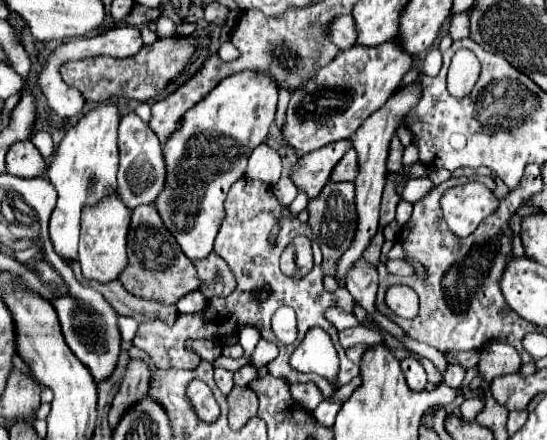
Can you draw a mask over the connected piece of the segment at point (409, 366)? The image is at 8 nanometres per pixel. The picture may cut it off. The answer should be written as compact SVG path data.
M407 358L401 362L401 370L405 374L405 380L409 384L411 390L423 390L425 384L427 384L427 374L423 370L423 366L415 360L415 358Z

